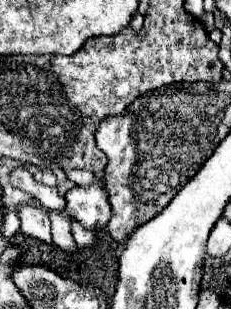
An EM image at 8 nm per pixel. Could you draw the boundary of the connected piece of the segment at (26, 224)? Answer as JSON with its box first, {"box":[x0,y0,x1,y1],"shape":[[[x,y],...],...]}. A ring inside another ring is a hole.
{"box":[18,205,52,245],"shape":[[[24,205],[18,209],[18,215],[20,215],[20,231],[24,235],[30,235],[34,239],[40,239],[52,245],[50,219],[44,209],[38,209],[34,205]]]}

